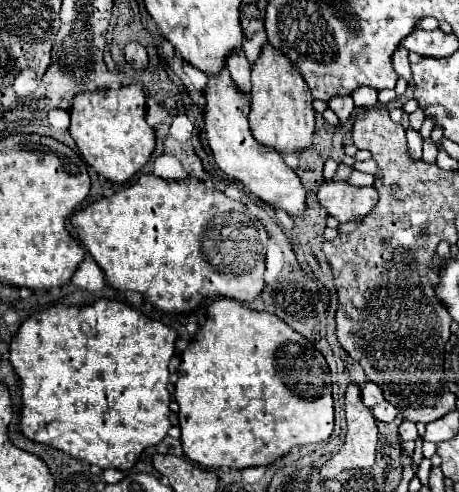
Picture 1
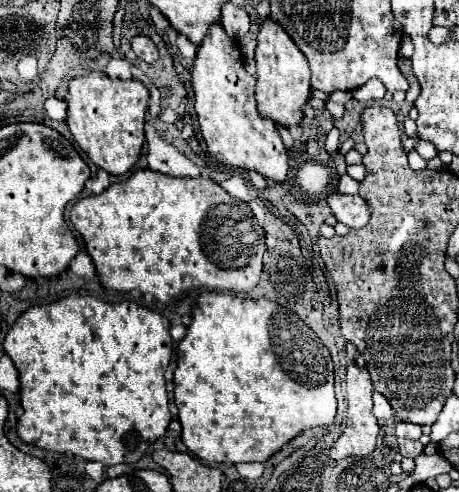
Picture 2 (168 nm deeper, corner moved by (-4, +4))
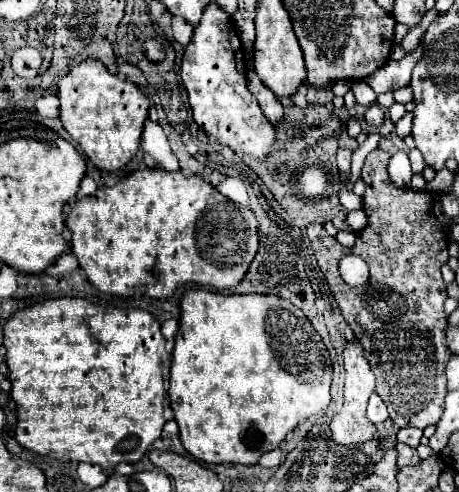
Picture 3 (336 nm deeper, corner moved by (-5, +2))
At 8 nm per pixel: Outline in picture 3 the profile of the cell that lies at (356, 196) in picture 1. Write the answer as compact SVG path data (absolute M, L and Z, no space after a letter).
M351 210L351 212L347 212L347 224L353 228L353 232L359 232L367 224L365 212L363 210Z

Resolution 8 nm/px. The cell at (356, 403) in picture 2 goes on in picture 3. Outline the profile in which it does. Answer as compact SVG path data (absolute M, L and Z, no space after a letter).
M349 342L343 352L345 358L345 402L339 414L335 414L331 422L331 432L335 444L363 444L375 436L375 426L373 422L365 416L367 410L367 400L375 390L375 374L369 368L369 362L363 358L363 348L359 342Z

